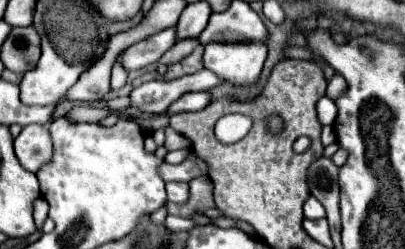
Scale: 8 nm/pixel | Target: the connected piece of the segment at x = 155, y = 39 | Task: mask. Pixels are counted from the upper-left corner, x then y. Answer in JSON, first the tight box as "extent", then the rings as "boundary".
{"extent":[122,29,174,71],"boundary":[[[164,29],[160,33],[154,33],[138,43],[134,43],[132,47],[128,47],[124,53],[122,53],[122,61],[124,61],[124,67],[128,71],[132,69],[142,69],[146,65],[152,65],[156,63],[172,45],[174,45],[174,29]]]}

